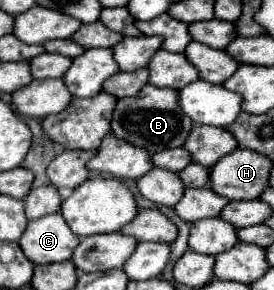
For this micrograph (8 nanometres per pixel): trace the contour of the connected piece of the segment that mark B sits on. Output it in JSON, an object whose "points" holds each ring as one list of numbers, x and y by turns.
{"points":[[145,85,137,97,119,99,115,111,111,115,111,133,135,147,147,149,151,155,163,149,181,147,193,127,193,121,185,117,177,103,175,89,159,89,153,85]]}

